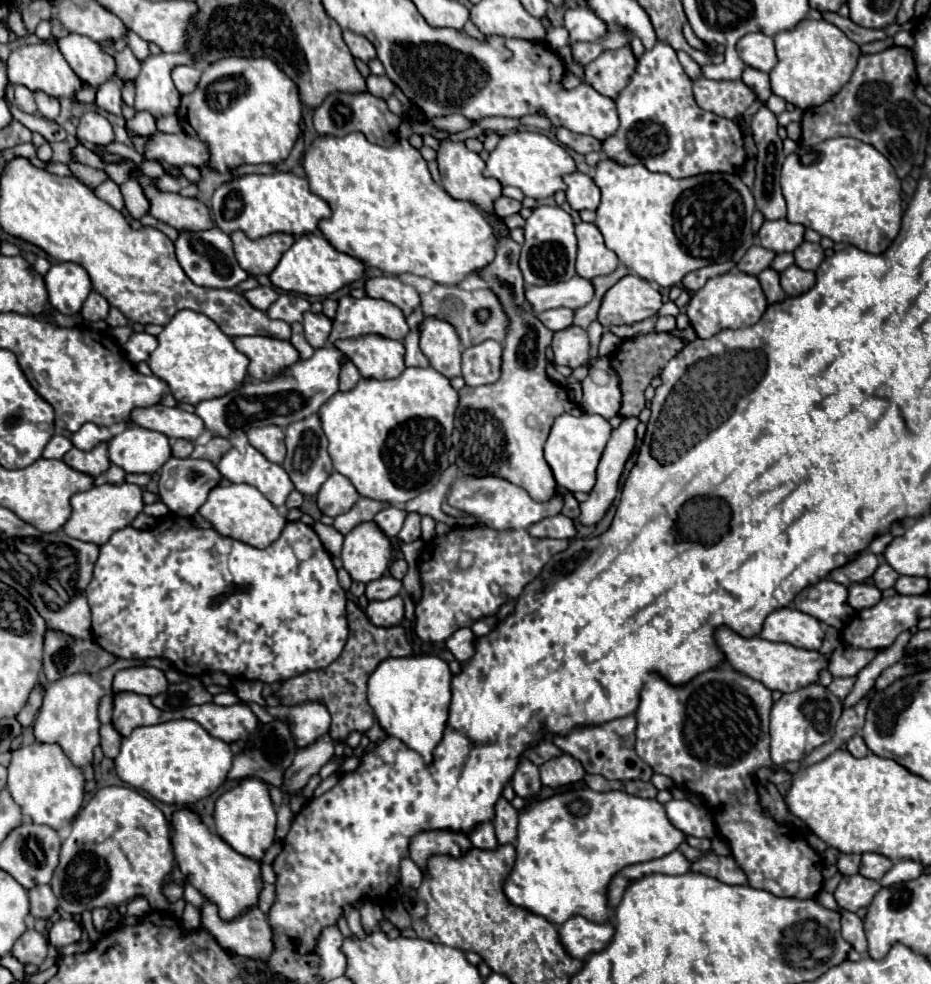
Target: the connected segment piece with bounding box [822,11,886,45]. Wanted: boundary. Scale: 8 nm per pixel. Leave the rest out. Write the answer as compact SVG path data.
M832 11L822 13L822 17L824 17L824 21L832 23L840 31L844 31L858 45L864 45L864 43L870 43L870 41L876 41L876 39L884 39L886 37L886 33L882 29L866 29L866 27L860 27L860 25L852 23L852 19L840 17L838 13L832 13Z

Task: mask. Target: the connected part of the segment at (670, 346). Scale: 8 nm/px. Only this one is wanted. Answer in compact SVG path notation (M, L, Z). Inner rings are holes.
M648 333L648 335L638 335L632 339L626 339L612 355L612 367L620 375L620 389L622 389L622 417L638 417L640 411L646 405L644 391L650 385L650 381L662 373L666 363L684 347L684 341L678 337L672 337L668 333Z

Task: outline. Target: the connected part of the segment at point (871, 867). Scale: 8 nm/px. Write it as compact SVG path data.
M864 853L862 855L860 875L868 877L868 879L874 879L874 881L880 881L882 875L890 869L892 869L892 861L888 857L878 855L878 853Z

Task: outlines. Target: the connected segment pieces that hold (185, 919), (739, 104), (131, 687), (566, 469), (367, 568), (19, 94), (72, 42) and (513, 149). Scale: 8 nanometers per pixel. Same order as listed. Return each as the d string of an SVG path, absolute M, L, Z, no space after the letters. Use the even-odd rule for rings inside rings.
M186 903L186 909L182 913L182 927L186 931L194 931L198 929L202 923L200 923L200 909L194 907L192 903Z
M696 79L694 81L694 95L696 103L720 117L736 119L740 117L746 107L756 101L756 93L744 85L744 81L710 81L710 79Z
M130 667L122 669L114 677L114 691L132 691L138 695L160 695L168 689L168 681L164 673L156 667Z
M568 413L560 415L544 445L544 459L548 461L556 483L568 489L570 493L574 491L588 493L596 483L596 467L606 447L606 441L610 439L610 433L612 425L600 415L590 415L590 413L582 413L580 417Z
M374 521L360 523L344 535L342 563L354 581L370 583L380 579L388 571L390 561L390 539Z
M22 85L14 87L14 97L16 97L16 105L24 111L24 113L36 113L36 101L34 101L34 93L28 91Z
M70 33L62 39L58 39L58 49L62 51L64 59L70 63L74 73L86 83L86 85L100 85L108 81L116 73L116 61L110 53L104 51L104 47L96 41L92 41L86 35Z
M518 131L518 133L500 137L496 149L490 153L486 161L484 175L498 179L502 185L518 187L526 197L546 199L546 197L552 197L556 191L566 191L566 185L562 183L562 175L574 173L574 171L576 171L574 159L566 153L564 147L550 141L542 133Z

